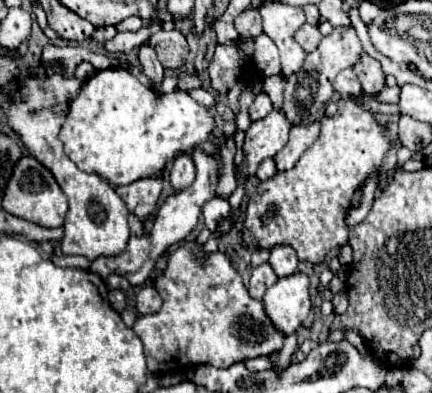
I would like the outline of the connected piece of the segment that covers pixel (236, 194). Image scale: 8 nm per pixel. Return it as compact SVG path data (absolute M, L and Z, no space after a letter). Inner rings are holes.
M237 175L237 189L235 189L235 191L231 193L231 197L229 197L231 209L235 209L235 207L237 207L237 205L243 201L243 197L245 197L245 183L247 183L247 179Z

